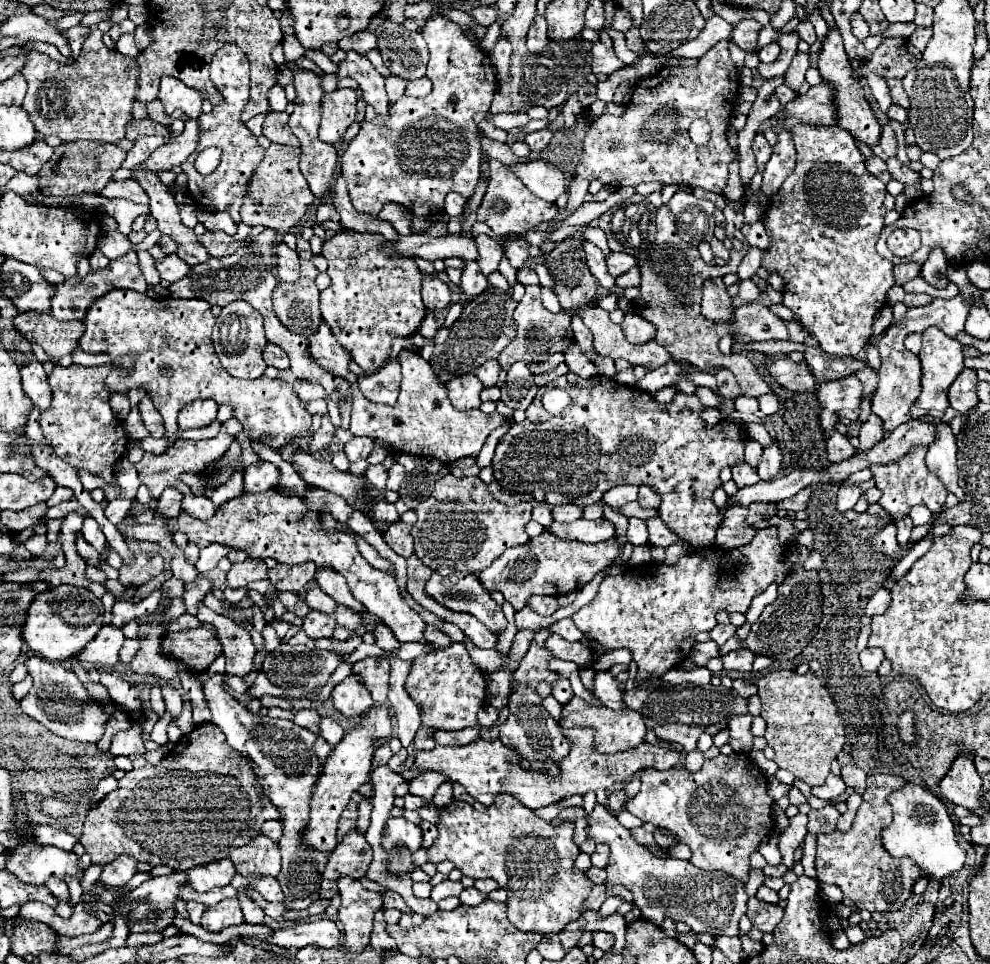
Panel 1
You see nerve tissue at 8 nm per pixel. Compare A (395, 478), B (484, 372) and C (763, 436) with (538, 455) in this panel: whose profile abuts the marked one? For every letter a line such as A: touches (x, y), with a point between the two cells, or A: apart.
A: apart
B: apart
C: touches (745, 430)

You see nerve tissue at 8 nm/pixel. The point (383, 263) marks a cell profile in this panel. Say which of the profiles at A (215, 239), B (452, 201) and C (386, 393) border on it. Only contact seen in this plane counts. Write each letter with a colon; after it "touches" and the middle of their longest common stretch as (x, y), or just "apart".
A: apart
B: apart
C: touches (375, 372)

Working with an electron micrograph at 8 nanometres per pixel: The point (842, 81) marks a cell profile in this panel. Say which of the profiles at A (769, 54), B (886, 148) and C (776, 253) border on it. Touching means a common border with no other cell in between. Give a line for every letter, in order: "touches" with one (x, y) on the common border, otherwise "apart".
A: apart
B: touches (879, 138)
C: touches (846, 131)

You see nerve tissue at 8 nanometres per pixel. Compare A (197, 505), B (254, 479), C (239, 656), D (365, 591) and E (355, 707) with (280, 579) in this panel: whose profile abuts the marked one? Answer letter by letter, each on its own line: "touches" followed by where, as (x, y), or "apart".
A: apart
B: apart
C: apart
D: touches (298, 564)
E: apart

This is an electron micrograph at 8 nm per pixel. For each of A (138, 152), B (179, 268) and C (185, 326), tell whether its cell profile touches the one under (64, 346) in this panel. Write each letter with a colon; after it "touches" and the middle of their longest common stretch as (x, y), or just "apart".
A: apart
B: apart
C: touches (83, 333)

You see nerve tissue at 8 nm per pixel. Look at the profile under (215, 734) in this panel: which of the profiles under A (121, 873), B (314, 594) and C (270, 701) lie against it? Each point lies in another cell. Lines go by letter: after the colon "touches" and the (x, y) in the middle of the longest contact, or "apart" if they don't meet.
A: touches (120, 856)
B: apart
C: apart

